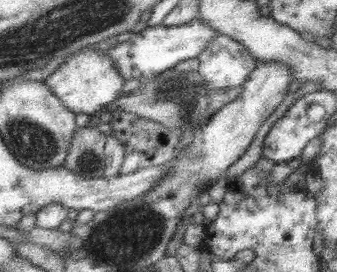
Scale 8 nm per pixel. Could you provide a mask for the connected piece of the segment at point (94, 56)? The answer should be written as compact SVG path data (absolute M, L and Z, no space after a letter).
M94 46L68 56L68 60L46 81L67 108L77 114L92 116L107 110L110 104L124 96L122 88L126 84L126 76L122 76L116 68L116 62L108 56L108 50Z

